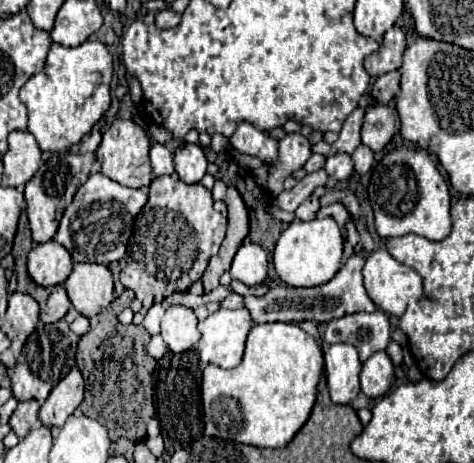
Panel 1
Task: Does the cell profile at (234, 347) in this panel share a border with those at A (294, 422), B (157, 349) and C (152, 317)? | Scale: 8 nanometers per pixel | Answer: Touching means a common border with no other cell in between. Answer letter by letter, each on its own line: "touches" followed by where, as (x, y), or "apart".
A: touches (241, 359)
B: apart
C: apart

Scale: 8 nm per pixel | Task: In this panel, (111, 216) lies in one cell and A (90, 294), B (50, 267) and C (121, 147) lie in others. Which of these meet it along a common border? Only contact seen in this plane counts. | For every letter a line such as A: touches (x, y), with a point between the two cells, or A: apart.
A: touches (91, 262)
B: touches (65, 249)
C: touches (119, 182)

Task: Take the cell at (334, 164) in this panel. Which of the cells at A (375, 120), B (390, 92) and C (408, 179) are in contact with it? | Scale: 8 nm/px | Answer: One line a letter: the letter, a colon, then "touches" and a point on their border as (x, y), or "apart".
A: apart
B: apart
C: apart

